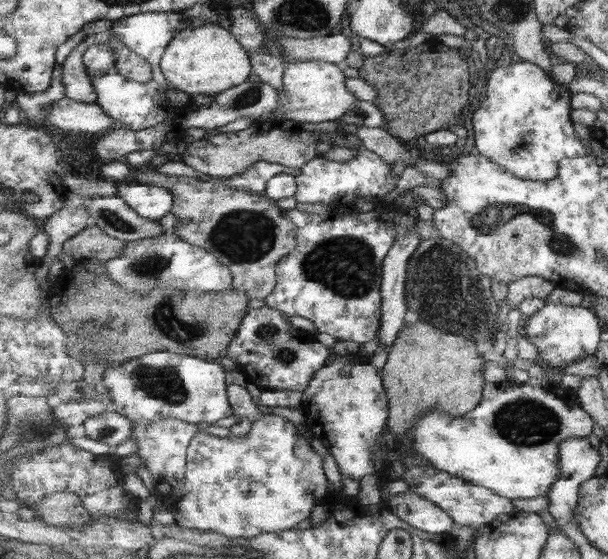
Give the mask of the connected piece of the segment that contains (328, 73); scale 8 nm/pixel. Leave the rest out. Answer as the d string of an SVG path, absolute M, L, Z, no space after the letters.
M324 61L293 62L285 64L283 89L279 93L280 107L273 119L289 119L298 123L335 121L345 116L351 109L356 109L359 99L347 87L347 75L340 64Z

